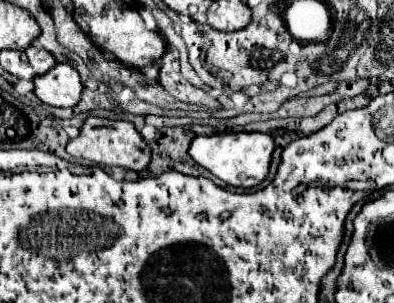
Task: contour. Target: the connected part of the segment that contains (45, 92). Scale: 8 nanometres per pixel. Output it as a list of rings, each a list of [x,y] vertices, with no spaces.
[[[55,64],[49,72],[33,78],[35,96],[49,106],[75,106],[81,100],[81,78],[71,64]]]

